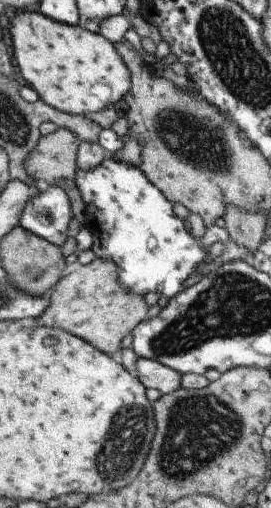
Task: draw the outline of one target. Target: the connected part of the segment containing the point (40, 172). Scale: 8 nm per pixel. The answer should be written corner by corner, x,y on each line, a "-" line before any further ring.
61,127
54,133
42,136
38,142
37,148
32,151
26,160
26,170
37,181
42,183
51,182
52,185
61,187
73,200
73,211
84,220
86,215
86,204
77,184
77,166
78,152
81,149
79,135
70,128

